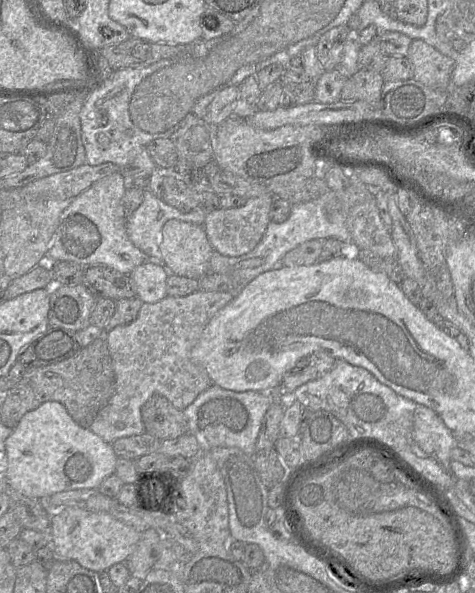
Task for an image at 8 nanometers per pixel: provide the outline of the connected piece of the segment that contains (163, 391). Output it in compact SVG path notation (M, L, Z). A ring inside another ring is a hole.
M201 289L186 296L169 296L155 303L142 303L137 317L129 324L114 327L106 335L115 375L115 392L98 412L89 429L105 442L145 433L141 408L152 396L163 396L183 411L196 397L213 385L206 370L191 358L191 350L215 314L228 305L240 291L208 292Z

